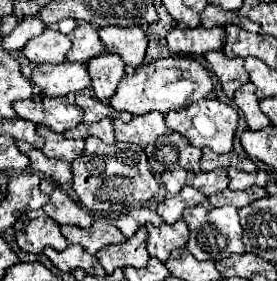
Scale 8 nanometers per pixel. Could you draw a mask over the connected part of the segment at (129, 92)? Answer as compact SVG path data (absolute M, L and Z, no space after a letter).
M156 58L148 64L138 66L132 74L124 74L124 80L120 82L116 94L110 98L110 106L116 110L126 110L130 114L146 114L150 110L158 110L162 114L170 110L186 108L188 104L206 98L212 92L212 78L208 70L192 60L192 58Z

